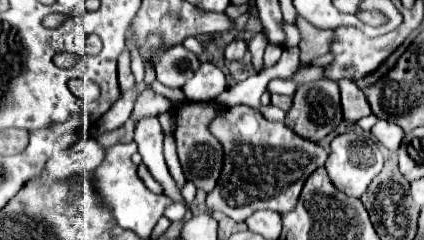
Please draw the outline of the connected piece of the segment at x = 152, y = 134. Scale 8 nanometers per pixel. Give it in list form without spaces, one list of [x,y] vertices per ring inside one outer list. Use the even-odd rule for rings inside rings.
[[[143,118],[135,126],[135,142],[139,146],[139,154],[143,156],[143,164],[149,168],[149,172],[163,184],[165,194],[173,198],[175,202],[185,202],[175,180],[171,178],[165,158],[163,158],[163,130],[157,118]]]

